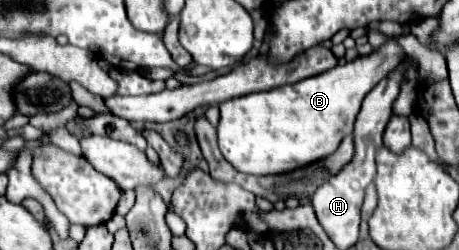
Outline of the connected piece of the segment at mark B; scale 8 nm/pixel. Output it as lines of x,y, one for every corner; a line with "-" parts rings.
390,39
386,45
376,49
372,55
362,55
350,63
336,65
328,73
314,75
294,85
282,85
278,89
250,93
250,95
242,95
242,97
220,103
220,121
216,129
218,129
218,145
220,145
224,159
240,173
272,175
272,173
292,171
296,167
318,161
320,157
328,157
330,153
336,151
340,141
352,133
354,119
360,111
360,103
366,97
366,93
378,81
382,81
390,73
390,69
396,69
402,55
404,51
400,49
400,45
396,45

